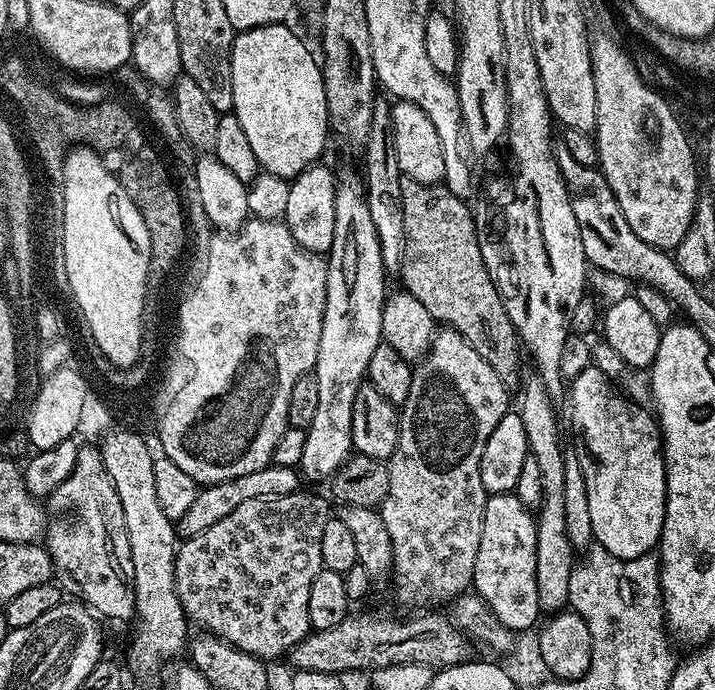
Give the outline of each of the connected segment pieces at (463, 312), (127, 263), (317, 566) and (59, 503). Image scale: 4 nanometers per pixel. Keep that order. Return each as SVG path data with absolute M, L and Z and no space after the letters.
M402 179L406 250L399 275L404 276L403 287L414 294L426 310L430 310L437 325L462 334L462 338L466 338L466 342L470 342L470 346L486 358L490 370L502 378L504 387L512 390L522 380L522 345L482 260L473 209L464 204L467 203L461 197L450 194L443 183L419 184Z
M83 147L83 152L69 151L64 158L64 252L66 276L69 278L70 290L77 306L81 308L82 322L88 327L92 335L94 348L106 356L109 362L118 369L129 369L137 363L140 357L140 343L146 327L146 313L144 311L144 300L150 291L150 230L146 230L146 222L142 222L142 214L138 214L138 206L130 202L130 194L119 185L118 180L112 174L103 171L100 164L96 164L96 154L89 147Z
M297 490L286 494L282 498L270 498L269 500L255 500L254 502L242 502L238 510L226 514L222 522L214 522L210 530L202 530L202 534L189 536L177 547L176 550L176 593L184 607L184 615L193 625L199 626L205 632L213 632L221 636L226 642L230 642L238 650L246 650L246 654L254 654L265 662L272 662L275 656L283 652L291 653L298 642L302 642L310 634L312 623L310 622L310 585L314 578L324 567L322 562L322 530L330 519L328 504L320 496L312 492Z
M83 445L70 478L62 482L62 485L47 497L46 527L42 543L52 559L55 583L67 595L68 592L72 595L69 597L79 598L93 613L99 614L105 621L106 619L131 621L135 617L134 561L130 558L130 538L126 538L126 514L122 514L122 502L118 502L118 490L114 489L113 480L105 470L97 447Z

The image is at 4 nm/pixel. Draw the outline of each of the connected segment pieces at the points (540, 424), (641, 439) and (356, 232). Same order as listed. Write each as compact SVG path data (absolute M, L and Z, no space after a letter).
M531 376L525 379L522 389L524 390L518 396L518 405L516 411L522 418L523 426L526 429L526 438L528 442L529 453L538 462L538 470L542 472L543 494L542 502L536 518L536 553L534 554L534 579L538 585L538 606L541 613L555 614L569 607L568 595L570 594L570 582L574 579L574 560L572 556L574 549L566 534L565 503L563 501L563 475L565 473L564 446L560 442L560 428L554 412L554 402L549 398L549 394L544 389L539 377Z
M595 367L582 370L582 374L570 382L572 428L580 439L580 445L575 445L574 451L578 454L578 462L582 462L582 478L586 478L595 543L614 554L614 558L633 560L649 555L660 543L662 522L666 518L664 449L655 415L647 407L629 399L621 389L620 393L615 386L612 378Z
M340 172L336 186L336 210L334 218L334 242L331 252L327 253L328 277L326 278L326 310L322 318L322 342L318 342L318 358L314 375L318 382L318 411L314 413L314 422L304 433L306 450L302 450L299 471L312 480L324 480L334 477L336 472L353 455L352 419L354 402L361 384L365 383L370 366L370 357L382 343L382 310L384 309L384 263L382 246L378 246L378 230L374 230L374 221L370 218L370 206L364 193L364 181L352 172Z

